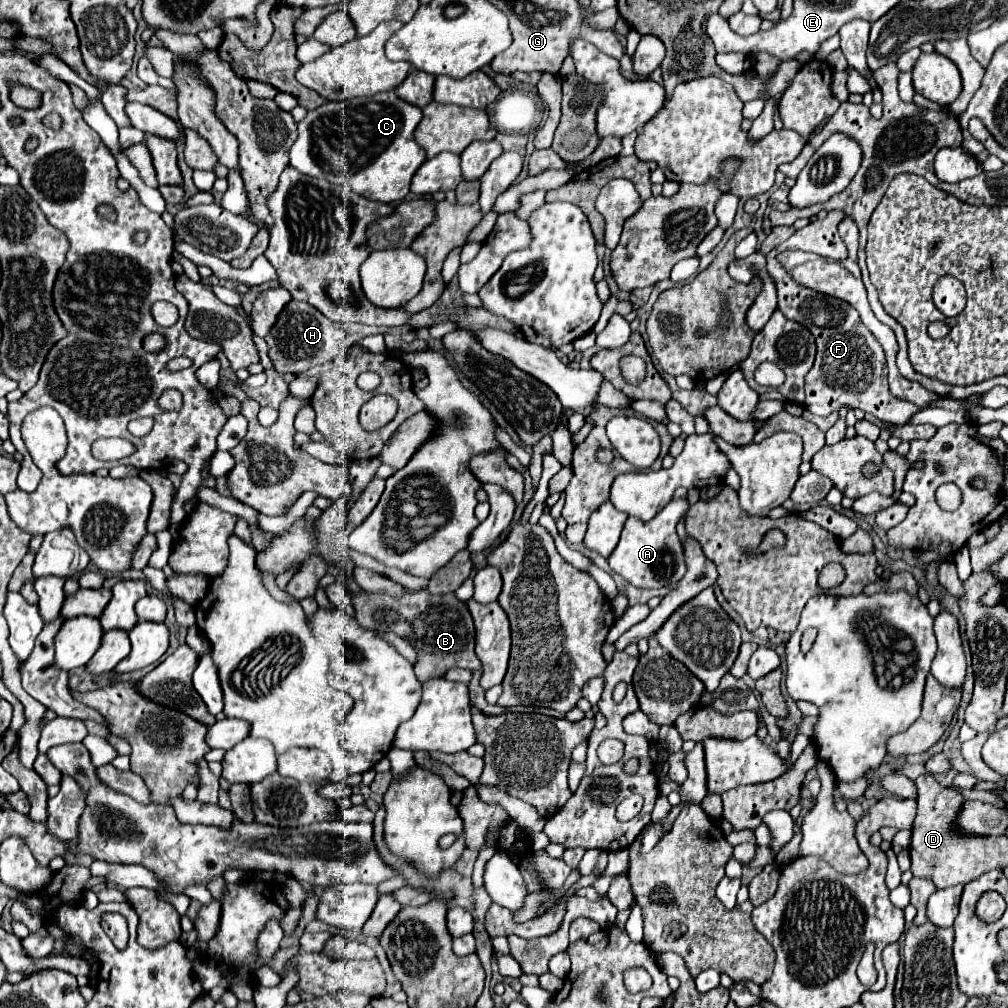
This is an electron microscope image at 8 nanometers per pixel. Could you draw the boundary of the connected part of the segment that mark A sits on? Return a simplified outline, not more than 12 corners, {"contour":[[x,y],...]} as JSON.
{"contour":[[688,499],[654,519],[628,517],[610,567],[642,589],[686,573],[678,521]]}

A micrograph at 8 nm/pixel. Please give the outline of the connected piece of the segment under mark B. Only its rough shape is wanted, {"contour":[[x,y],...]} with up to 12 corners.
{"contour":[[360,593],[356,621],[418,651],[420,683],[480,669],[454,593]]}

